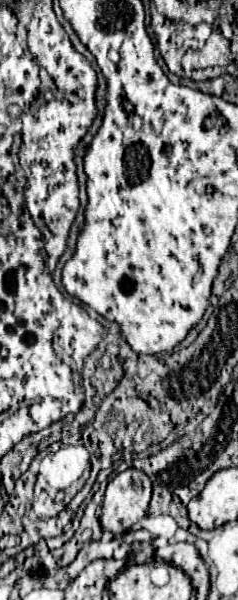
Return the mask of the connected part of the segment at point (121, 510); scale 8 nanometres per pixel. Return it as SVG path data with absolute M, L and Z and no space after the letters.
M129 468L117 474L109 484L103 498L101 526L103 530L123 536L137 524L149 508L151 480L143 470Z

